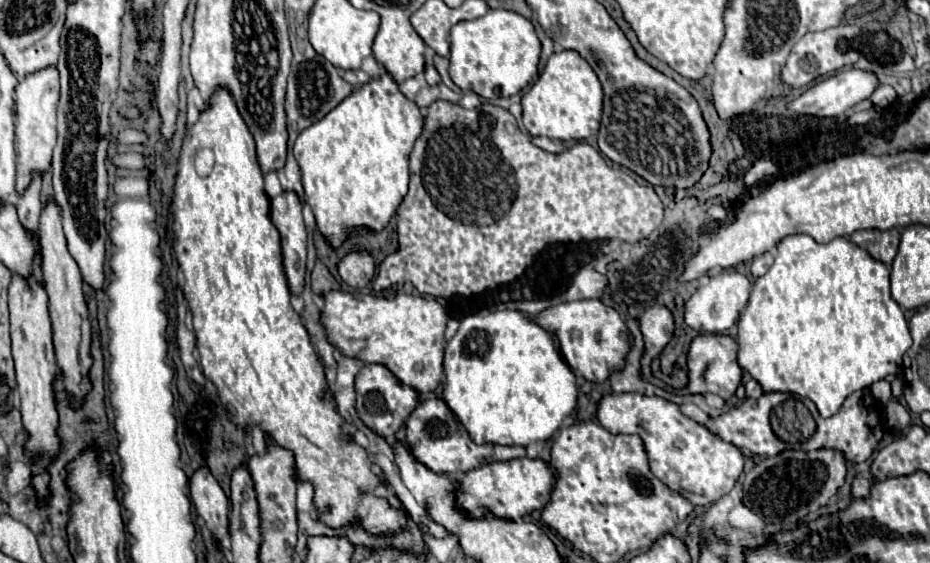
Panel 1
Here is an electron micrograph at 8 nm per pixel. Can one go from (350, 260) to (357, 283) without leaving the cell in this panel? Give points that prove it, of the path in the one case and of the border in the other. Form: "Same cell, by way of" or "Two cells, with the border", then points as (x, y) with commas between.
Same cell, by way of (357, 272)

